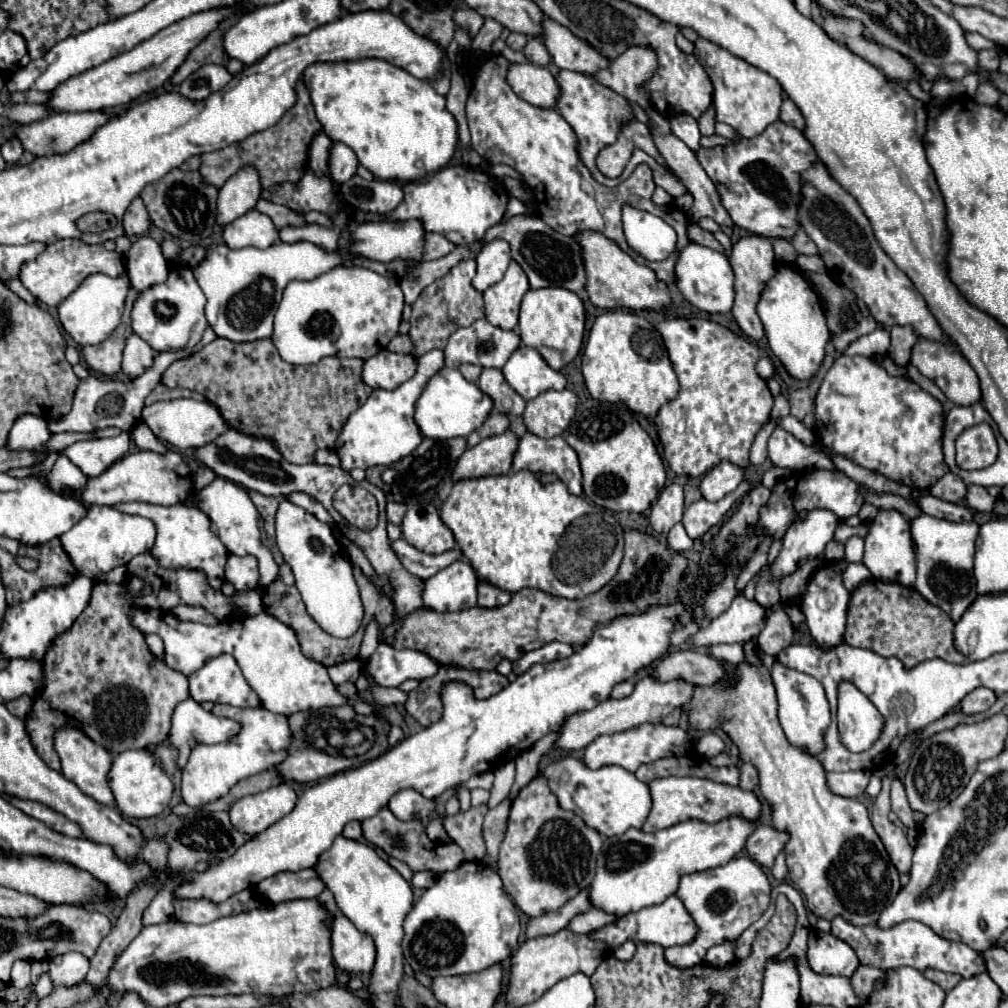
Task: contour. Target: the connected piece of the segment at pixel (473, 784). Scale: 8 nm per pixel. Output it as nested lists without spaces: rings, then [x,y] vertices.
[[[488,771],[488,773],[482,773],[482,775],[474,775],[474,777],[470,777],[468,781],[464,781],[464,787],[466,789],[476,789],[476,787],[482,787],[482,789],[490,789],[492,787],[492,783],[494,783],[494,773],[492,771]]]

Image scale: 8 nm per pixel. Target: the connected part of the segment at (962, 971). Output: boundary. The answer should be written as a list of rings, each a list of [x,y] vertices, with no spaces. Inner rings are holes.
[[[836,917],[832,921],[832,935],[838,937],[840,941],[848,943],[856,951],[862,965],[874,965],[874,967],[884,967],[884,969],[896,969],[896,967],[906,965],[906,967],[914,967],[918,971],[938,969],[944,973],[958,973],[964,979],[986,971],[982,953],[970,949],[968,945],[942,939],[940,935],[936,935],[930,927],[926,927],[920,921],[904,921],[890,929],[878,929],[874,925],[854,927],[854,925],[846,923],[842,917]]]

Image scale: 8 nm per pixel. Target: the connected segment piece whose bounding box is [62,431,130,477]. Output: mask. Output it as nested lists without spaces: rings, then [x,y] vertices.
[[[124,431],[122,435],[112,439],[78,441],[72,447],[66,447],[62,455],[68,457],[76,467],[80,467],[86,477],[96,477],[98,473],[104,473],[114,461],[124,457],[124,453],[128,451],[128,443],[130,437]]]

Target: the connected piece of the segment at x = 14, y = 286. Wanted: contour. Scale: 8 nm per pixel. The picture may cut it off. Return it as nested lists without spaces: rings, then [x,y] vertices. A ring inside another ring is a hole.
[[[20,279],[6,281],[6,285],[8,285],[8,287],[10,287],[10,289],[12,289],[12,291],[14,291],[18,297],[22,297],[24,301],[28,301],[28,303],[32,303],[32,305],[36,303],[36,297],[34,297],[34,295],[32,295],[32,293],[30,293],[30,291],[28,291],[24,285],[22,285],[22,281],[20,281]]]

